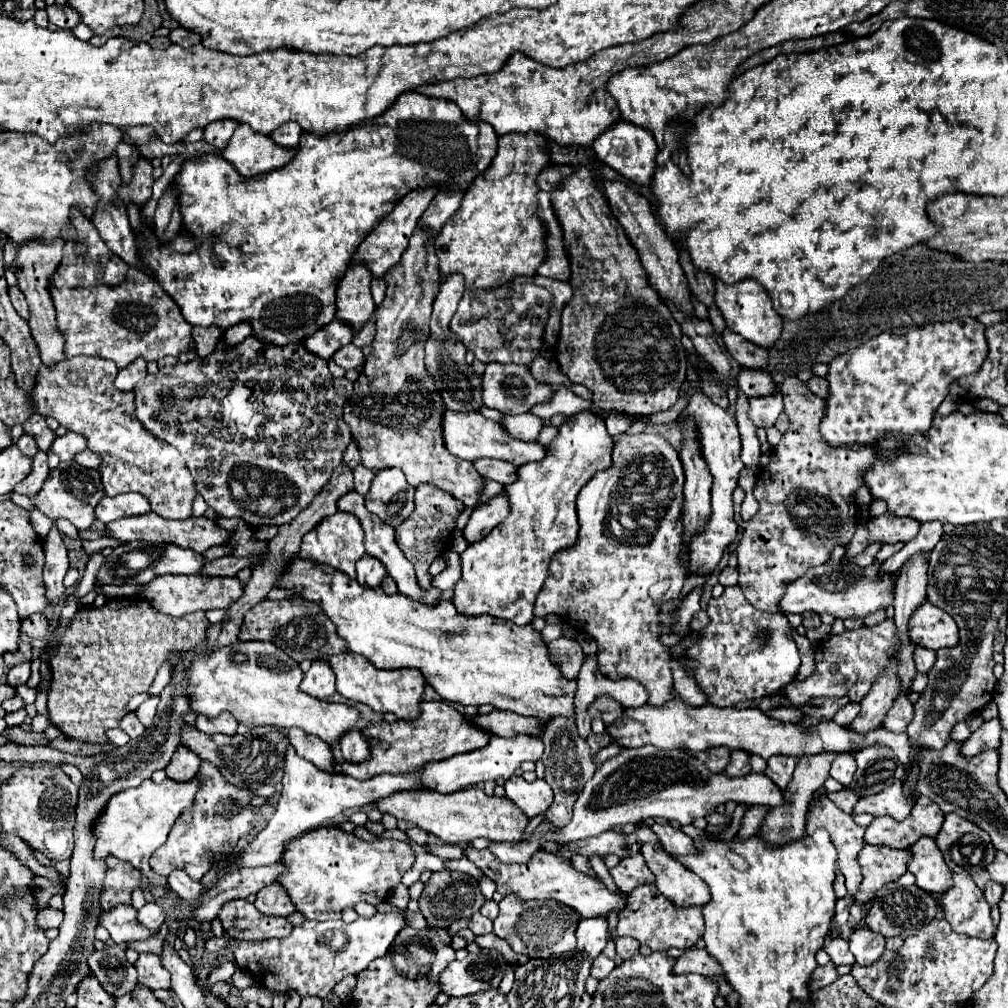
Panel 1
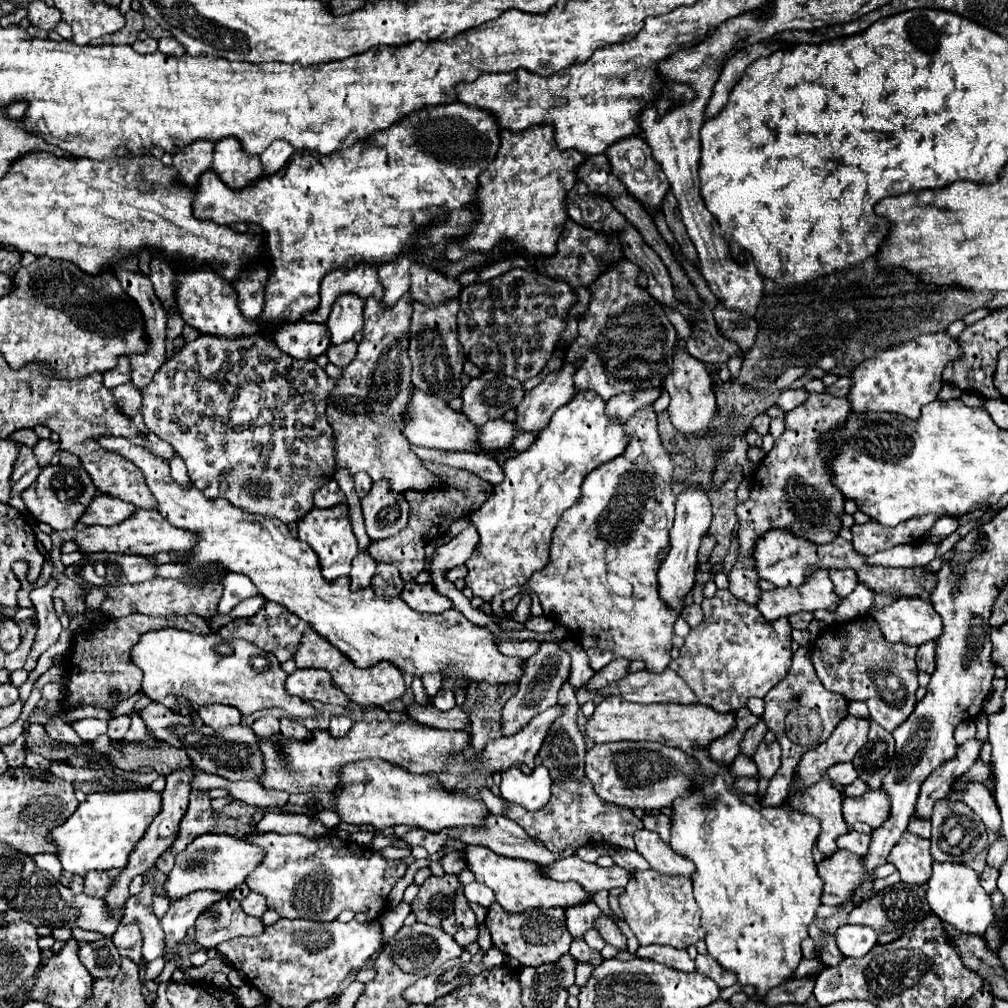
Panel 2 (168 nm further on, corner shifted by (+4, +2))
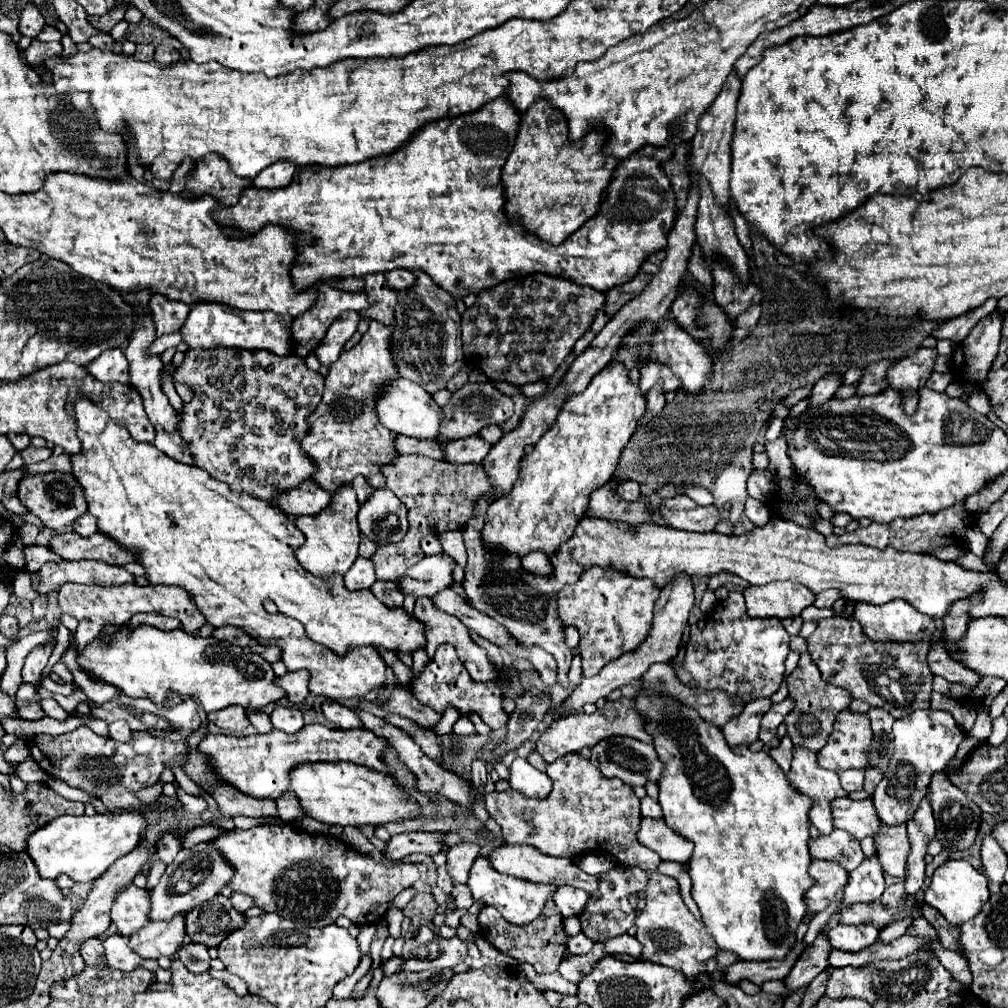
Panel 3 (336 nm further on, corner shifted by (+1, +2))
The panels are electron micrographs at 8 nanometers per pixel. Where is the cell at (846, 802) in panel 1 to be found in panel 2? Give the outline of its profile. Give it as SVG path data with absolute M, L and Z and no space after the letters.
M855 780L853 784L849 784L849 786L843 786L843 798L851 798L851 796L861 796L861 794L865 794L869 788L867 788L867 784L863 782L863 780Z

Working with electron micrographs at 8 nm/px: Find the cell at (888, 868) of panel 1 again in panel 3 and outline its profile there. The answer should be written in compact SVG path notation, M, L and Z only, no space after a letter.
M812 860L808 872L816 880L816 886L812 886L806 896L808 912L814 914L824 910L834 900L836 892L844 888L844 884L848 882L848 872L840 864L830 860Z

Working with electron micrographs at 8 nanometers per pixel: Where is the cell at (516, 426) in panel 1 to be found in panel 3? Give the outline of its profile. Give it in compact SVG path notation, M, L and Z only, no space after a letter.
M472 436L466 440L454 440L444 446L444 462L480 464L490 448L492 448L492 444L488 444L480 436Z

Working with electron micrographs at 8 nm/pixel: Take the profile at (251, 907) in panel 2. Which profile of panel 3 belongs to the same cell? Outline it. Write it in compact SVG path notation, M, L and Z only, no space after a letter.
M232 892L230 902L232 902L232 908L236 908L236 910L242 912L242 914L244 914L250 906L254 906L254 900L248 898L248 896L244 896L244 894L240 894L240 892Z

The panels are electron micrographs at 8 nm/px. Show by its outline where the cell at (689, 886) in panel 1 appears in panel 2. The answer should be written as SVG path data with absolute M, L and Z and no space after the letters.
M645 828L635 834L635 846L637 846L637 852L649 862L649 866L665 876L689 876L691 878L695 872L695 866L691 860L673 852L669 844L665 844L663 840L659 840L657 834Z

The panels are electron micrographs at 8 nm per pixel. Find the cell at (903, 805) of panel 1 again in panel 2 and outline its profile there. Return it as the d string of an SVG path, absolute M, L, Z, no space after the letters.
M881 788L875 792L869 790L859 798L845 798L843 818L849 826L855 822L865 822L871 828L879 828L889 818L889 794Z

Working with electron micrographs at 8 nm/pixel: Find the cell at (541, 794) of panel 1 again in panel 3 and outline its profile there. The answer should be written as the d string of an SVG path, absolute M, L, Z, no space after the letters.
M516 758L510 766L510 788L528 796L528 798L544 798L552 790L552 780L548 774L536 770L528 764L526 758Z

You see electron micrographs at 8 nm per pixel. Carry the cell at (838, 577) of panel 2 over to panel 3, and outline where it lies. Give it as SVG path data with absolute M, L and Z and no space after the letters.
M824 590L824 592L820 592L820 594L816 596L814 606L816 606L816 608L830 608L838 598L840 598L838 590Z

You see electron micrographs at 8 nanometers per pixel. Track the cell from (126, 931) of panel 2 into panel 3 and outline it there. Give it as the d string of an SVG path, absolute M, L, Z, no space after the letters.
M120 934L108 936L104 940L104 960L108 968L122 970L122 972L132 972L132 968L140 966L142 962L142 958L130 950L128 938Z

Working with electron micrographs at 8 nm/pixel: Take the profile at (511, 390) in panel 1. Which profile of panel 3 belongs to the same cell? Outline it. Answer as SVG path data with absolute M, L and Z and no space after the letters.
M490 382L484 384L466 384L460 390L456 390L450 396L450 402L442 408L444 418L440 422L440 436L438 442L446 444L452 440L460 440L460 438L468 438L478 434L482 428L492 426L492 424L502 424L512 416L512 400L504 394L500 394Z

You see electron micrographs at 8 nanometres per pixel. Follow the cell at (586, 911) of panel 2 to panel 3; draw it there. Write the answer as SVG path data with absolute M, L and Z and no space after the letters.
M558 886L558 890L554 892L554 902L560 910L562 916L578 916L586 904L588 904L590 894L572 886Z

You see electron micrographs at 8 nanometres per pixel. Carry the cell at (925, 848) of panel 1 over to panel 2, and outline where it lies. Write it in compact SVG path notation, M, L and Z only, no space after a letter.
M905 832L901 840L893 846L889 854L889 862L895 864L895 868L901 874L901 880L907 884L925 884L931 876L931 866L933 866L933 856L929 850L931 842Z

